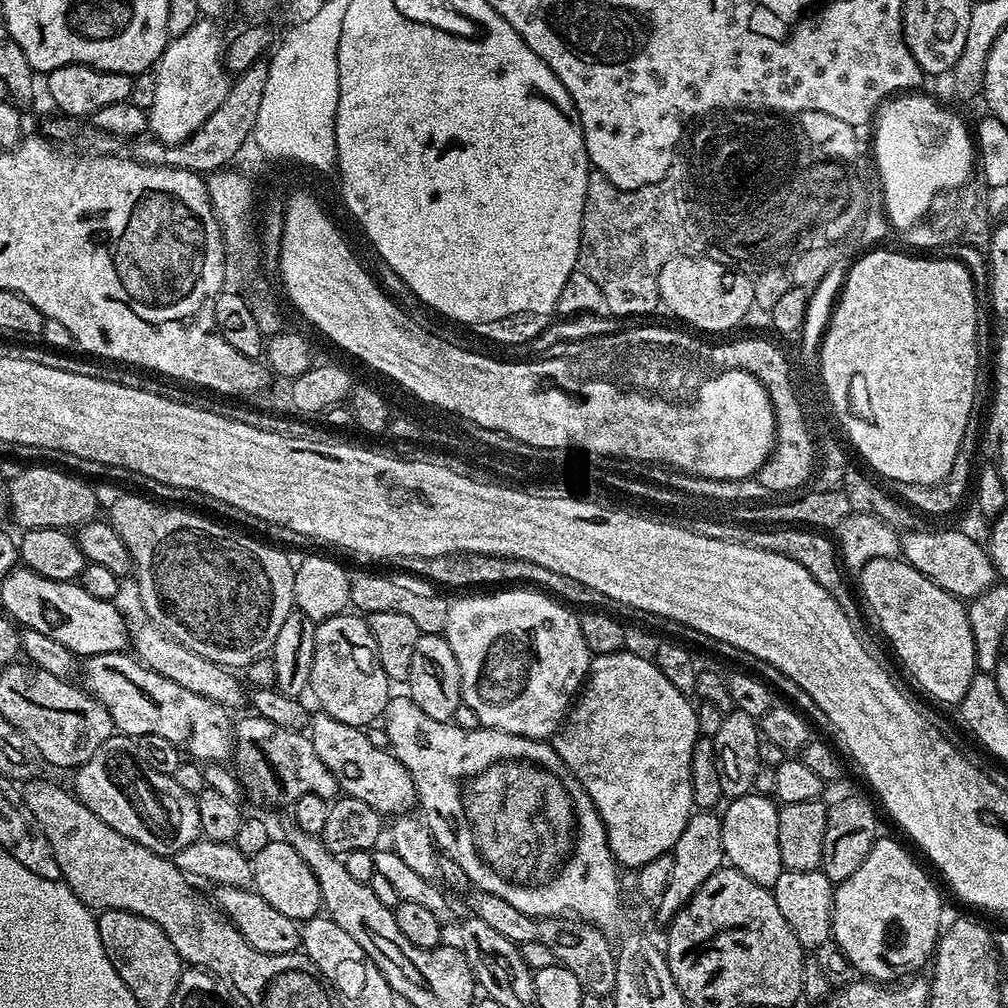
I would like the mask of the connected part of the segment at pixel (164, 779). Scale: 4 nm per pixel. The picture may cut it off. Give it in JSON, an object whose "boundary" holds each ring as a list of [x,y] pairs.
{"boundary":[[[114,734],[102,742],[94,758],[75,769],[74,776],[76,799],[98,814],[106,826],[160,856],[175,857],[182,846],[190,846],[190,842],[201,839],[196,798],[178,786],[175,775],[152,770],[142,760],[131,736]]]}

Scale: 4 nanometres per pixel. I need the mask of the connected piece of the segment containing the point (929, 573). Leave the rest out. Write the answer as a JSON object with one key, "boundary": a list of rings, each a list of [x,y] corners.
{"boundary":[[[908,530],[899,537],[899,555],[914,566],[930,582],[965,602],[981,596],[997,583],[996,567],[988,557],[985,545],[971,540],[964,532],[912,532]]]}

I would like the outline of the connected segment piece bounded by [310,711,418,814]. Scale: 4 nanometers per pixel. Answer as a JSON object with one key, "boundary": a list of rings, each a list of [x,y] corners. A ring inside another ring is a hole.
{"boundary":[[[317,711],[310,720],[310,739],[314,754],[322,758],[322,766],[334,774],[340,792],[350,798],[362,798],[366,806],[374,806],[381,814],[408,814],[418,804],[416,786],[412,773],[404,769],[391,751],[384,751],[373,746],[364,728],[346,726],[326,713]]]}

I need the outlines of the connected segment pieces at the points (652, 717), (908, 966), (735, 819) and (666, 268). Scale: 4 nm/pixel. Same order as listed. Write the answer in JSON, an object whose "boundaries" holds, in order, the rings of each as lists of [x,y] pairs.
{"boundaries":[[[[619,651],[597,655],[588,681],[579,689],[550,745],[556,756],[584,787],[588,800],[604,824],[607,846],[617,865],[641,868],[659,856],[667,856],[678,842],[694,811],[690,786],[690,762],[698,739],[697,709],[685,693],[667,680],[650,659]]],[[[877,839],[876,844],[870,850],[870,854],[866,858],[866,862],[862,862],[862,866],[858,866],[858,870],[854,870],[854,874],[850,874],[850,878],[846,878],[838,885],[835,885],[832,893],[832,940],[844,952],[848,963],[855,969],[861,977],[877,982],[892,982],[897,978],[907,977],[909,974],[916,974],[924,963],[933,959],[936,951],[936,945],[942,935],[942,923],[940,919],[944,916],[944,904],[940,901],[940,892],[932,885],[932,880],[912,861],[912,856],[899,844],[896,840]]],[[[749,794],[746,796],[738,796],[727,801],[728,809],[722,812],[720,816],[720,833],[722,834],[722,850],[724,851],[724,858],[727,867],[738,870],[742,874],[746,874],[746,878],[750,878],[750,882],[758,882],[763,888],[771,889],[774,882],[778,882],[780,873],[784,871],[782,866],[782,854],[778,854],[778,814],[780,813],[780,808],[778,807],[777,801],[773,799],[771,795],[757,795]]],[[[711,255],[673,256],[655,273],[659,303],[680,320],[704,332],[724,332],[732,328],[748,311],[753,311],[752,285],[749,277],[722,265]]]]}

